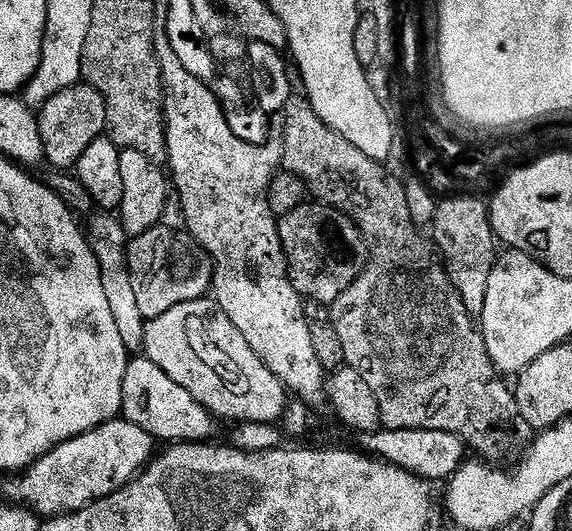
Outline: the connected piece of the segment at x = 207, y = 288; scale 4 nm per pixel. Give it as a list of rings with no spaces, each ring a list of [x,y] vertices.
[[[160,225],[143,235],[134,236],[131,244],[125,247],[129,273],[133,277],[133,290],[137,292],[137,309],[141,309],[141,317],[145,321],[161,317],[161,313],[173,309],[173,305],[204,298],[212,290],[215,281],[215,264],[204,247],[186,229],[179,228],[178,231],[175,227],[167,226]]]

